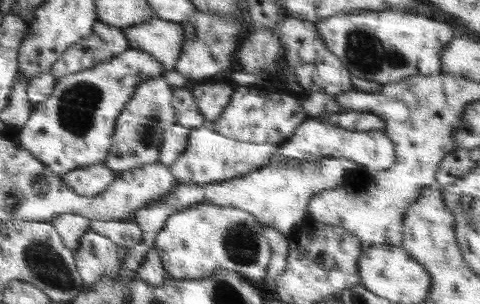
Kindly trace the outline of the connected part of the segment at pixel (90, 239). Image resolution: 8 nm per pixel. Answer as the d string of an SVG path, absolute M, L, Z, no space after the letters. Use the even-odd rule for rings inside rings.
M89 229L79 240L77 250L73 250L73 258L84 286L93 288L101 278L115 278L119 268L124 266L121 250L115 241Z

